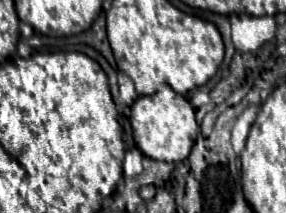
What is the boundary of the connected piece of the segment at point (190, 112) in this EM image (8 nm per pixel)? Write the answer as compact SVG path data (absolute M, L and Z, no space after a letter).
M162 88L154 96L140 96L132 104L132 130L134 130L134 140L138 148L142 150L144 156L152 160L162 160L162 162L182 162L188 158L196 136L198 136L198 124L194 118L194 108L192 104L182 96L176 94L172 88Z

